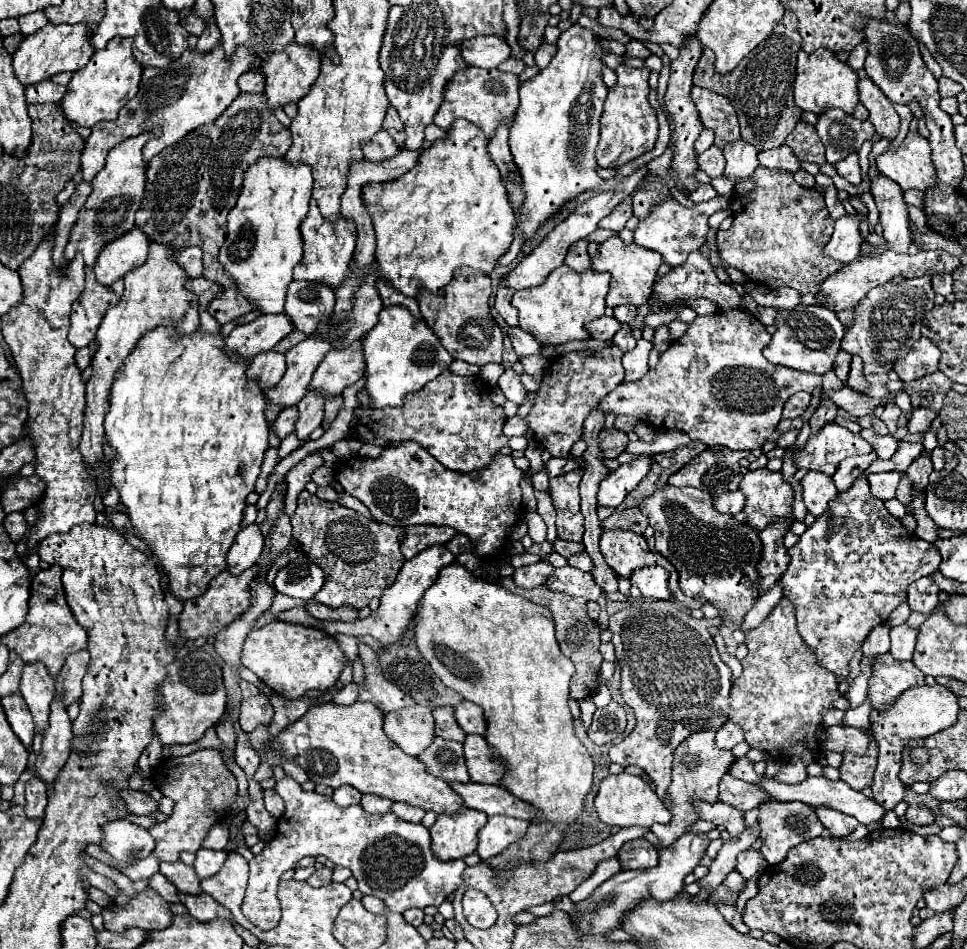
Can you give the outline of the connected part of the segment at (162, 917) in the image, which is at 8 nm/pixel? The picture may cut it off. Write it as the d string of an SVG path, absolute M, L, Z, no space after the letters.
M154 889L138 893L124 909L120 909L118 905L102 909L102 917L104 917L104 927L118 933L130 927L154 931L154 929L164 929L172 923L172 913L168 909L168 903Z

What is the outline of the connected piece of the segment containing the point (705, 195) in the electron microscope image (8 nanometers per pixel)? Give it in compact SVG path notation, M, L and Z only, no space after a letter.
M700 183L692 193L690 193L690 199L694 201L694 203L702 203L702 201L710 201L710 199L714 199L718 193L714 191L714 187L708 183L708 185L704 185L704 183Z

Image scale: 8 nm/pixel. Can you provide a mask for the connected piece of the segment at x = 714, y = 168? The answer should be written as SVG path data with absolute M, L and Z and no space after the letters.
M714 145L704 151L702 155L698 155L698 167L710 177L722 177L724 175L724 155L722 155L722 149L716 149Z

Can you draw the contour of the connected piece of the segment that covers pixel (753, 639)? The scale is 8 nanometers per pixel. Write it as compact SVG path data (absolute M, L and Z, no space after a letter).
M782 597L780 603L770 611L770 615L760 623L760 627L746 633L746 645L748 645L748 655L742 659L744 671L738 679L732 681L732 691L730 691L732 711L728 719L744 729L744 737L750 747L762 749L774 759L800 757L806 765L816 761L818 755L816 733L822 725L822 711L826 707L832 707L832 701L838 699L840 693L838 693L836 675L828 673L828 669L816 663L816 655L808 649L808 645L804 645L804 639L796 629L794 605L786 597Z

